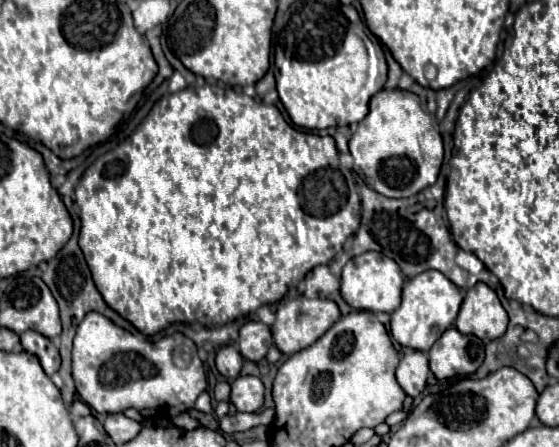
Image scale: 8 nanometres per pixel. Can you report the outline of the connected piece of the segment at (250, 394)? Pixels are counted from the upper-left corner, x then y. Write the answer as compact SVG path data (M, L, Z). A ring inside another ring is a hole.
M239 376L231 384L231 402L241 412L257 412L263 406L265 386L257 376Z

